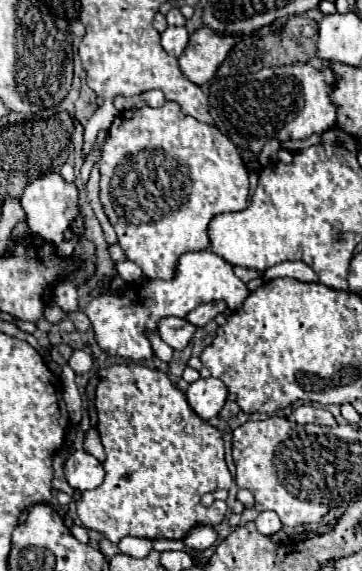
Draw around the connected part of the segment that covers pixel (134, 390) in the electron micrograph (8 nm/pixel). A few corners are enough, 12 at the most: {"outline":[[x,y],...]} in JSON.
{"outline":[[100,369],[106,477],[112,543],[220,525],[222,431],[160,369]]}

